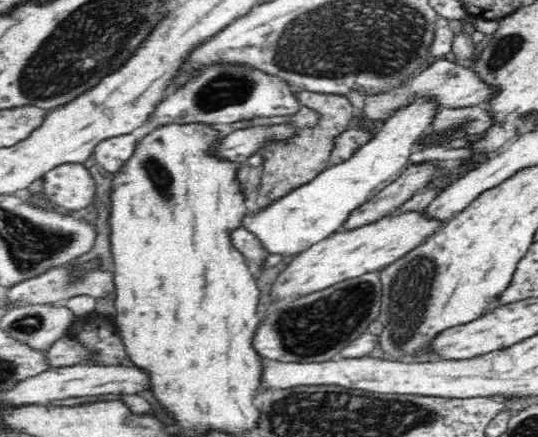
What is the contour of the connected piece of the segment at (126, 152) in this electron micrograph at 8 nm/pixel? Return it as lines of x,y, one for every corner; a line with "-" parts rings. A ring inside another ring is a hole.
129,134
110,136
95,145
91,162
101,165
109,173
115,174
135,152
136,139

